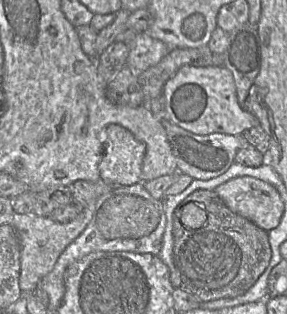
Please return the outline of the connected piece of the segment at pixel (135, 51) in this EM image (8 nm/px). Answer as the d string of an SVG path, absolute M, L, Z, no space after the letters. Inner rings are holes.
M146 32L138 33L128 46L129 55L126 66L136 74L157 65L170 52L165 43L153 39Z

